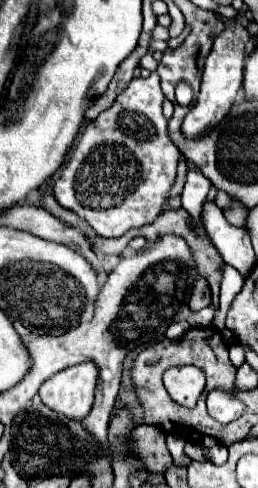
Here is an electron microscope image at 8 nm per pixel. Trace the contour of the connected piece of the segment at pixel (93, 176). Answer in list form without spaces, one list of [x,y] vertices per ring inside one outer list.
[[[151,72],[147,78],[133,78],[129,86],[115,98],[113,106],[85,126],[55,180],[53,194],[57,202],[85,218],[103,238],[117,238],[131,228],[151,224],[161,214],[163,204],[169,200],[181,152],[167,136],[167,120],[161,114],[163,100],[165,96],[161,92],[157,72]]]

